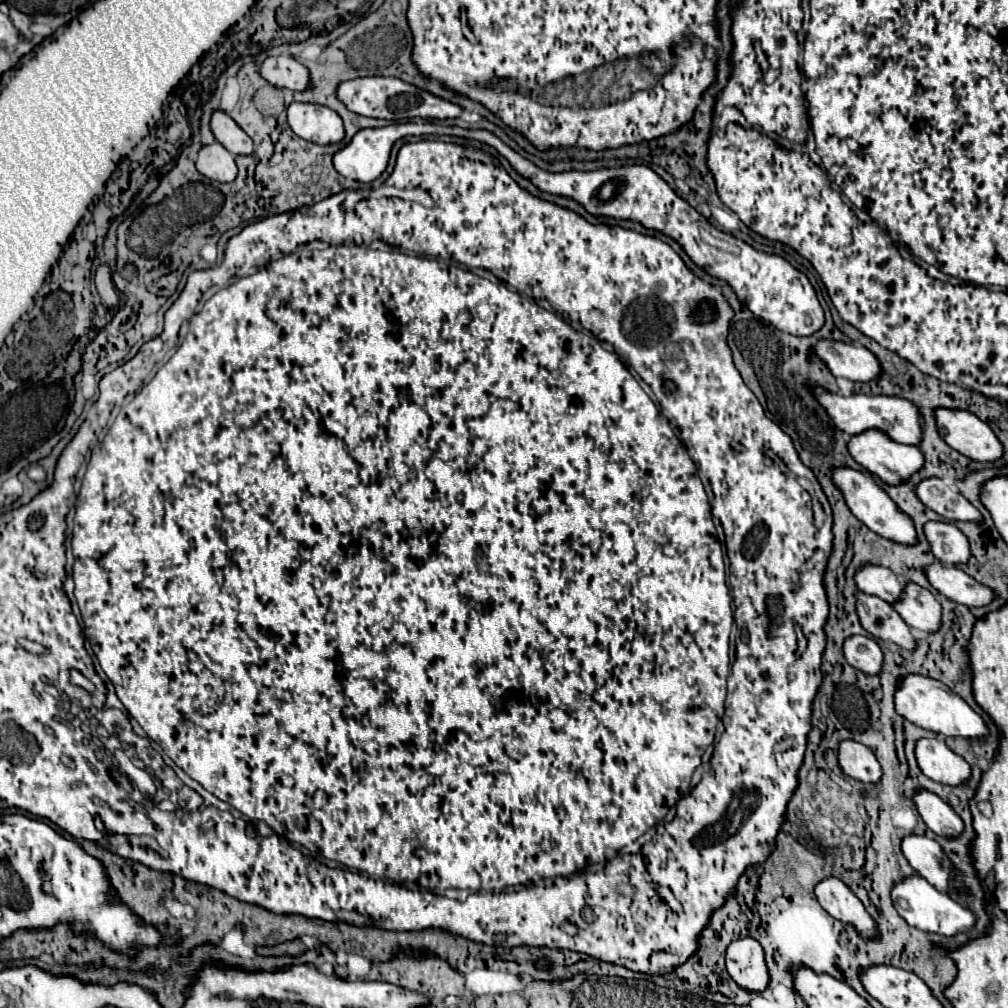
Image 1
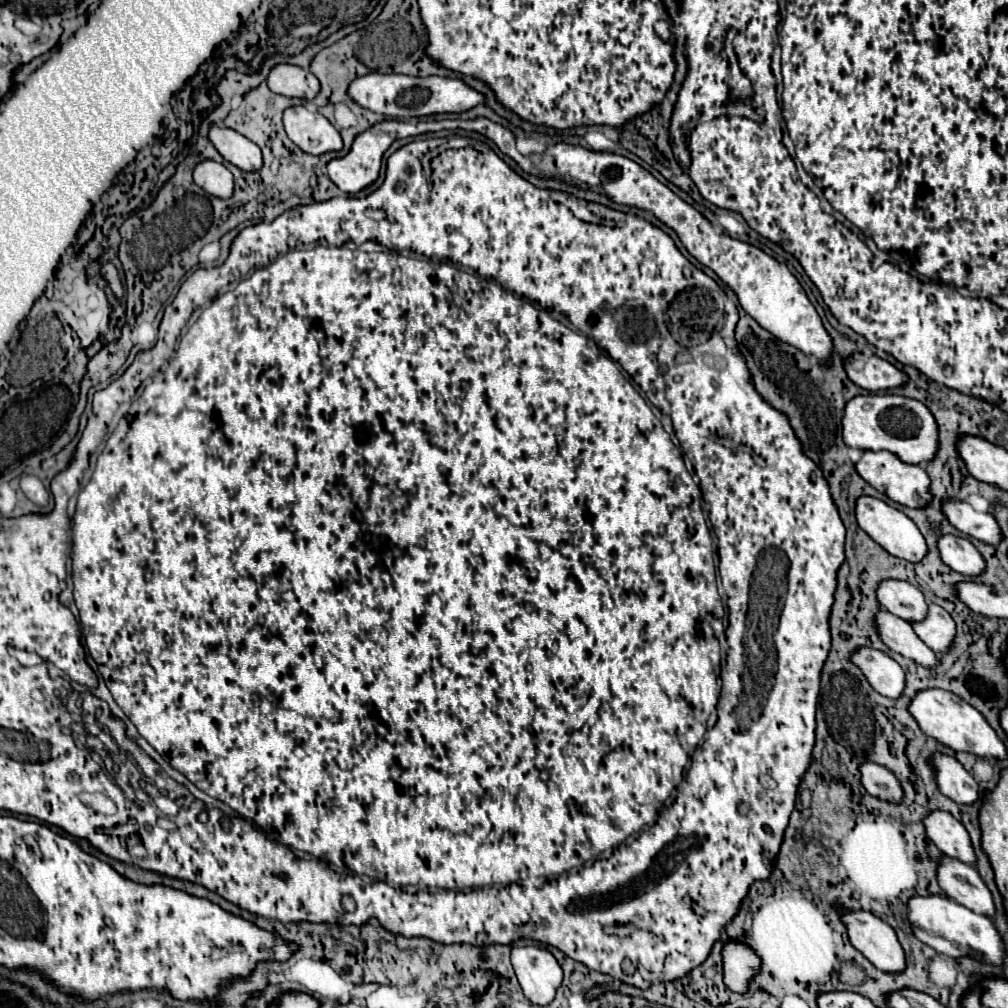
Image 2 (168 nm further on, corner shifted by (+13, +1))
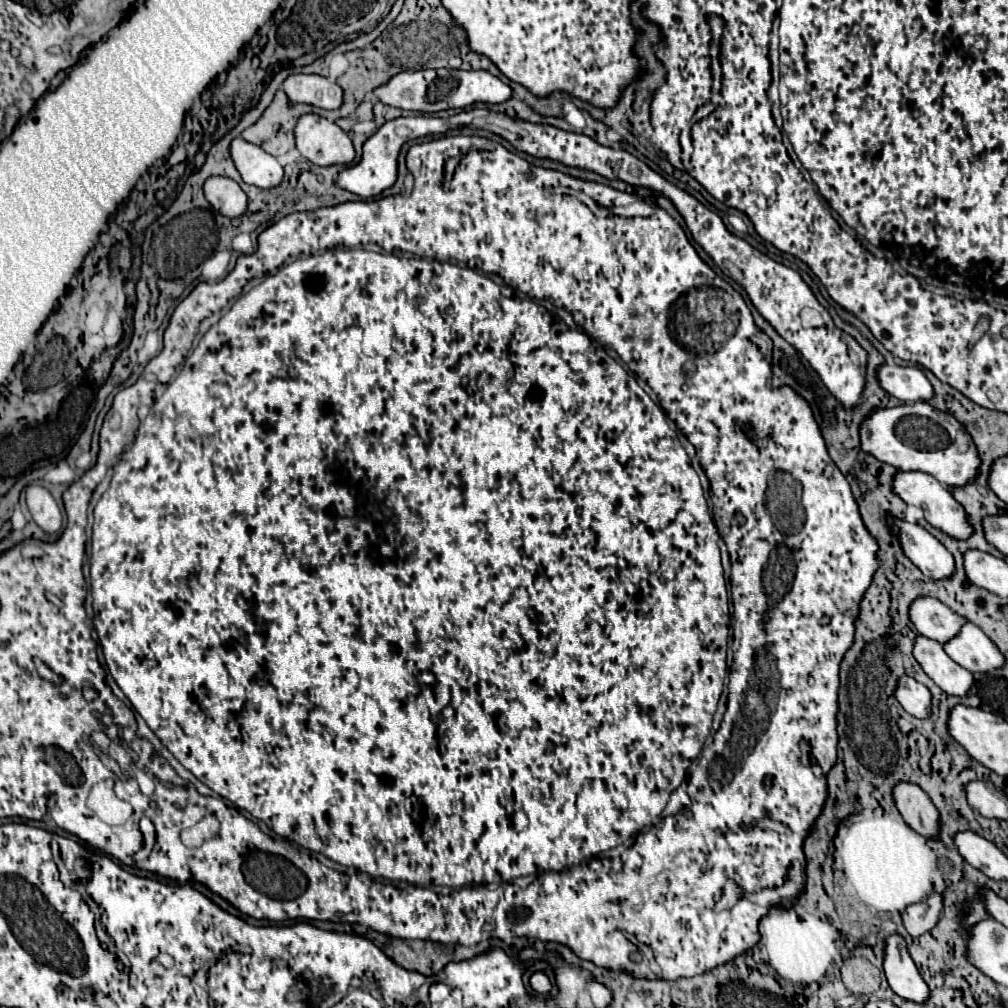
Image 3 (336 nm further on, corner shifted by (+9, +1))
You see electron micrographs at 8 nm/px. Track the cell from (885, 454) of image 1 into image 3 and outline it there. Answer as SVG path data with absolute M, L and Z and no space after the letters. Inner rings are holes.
M898 472L896 480L894 480L894 492L910 506L916 506L924 512L924 518L938 530L942 530L944 534L956 538L956 540L968 540L974 532L972 524L968 522L968 516L962 508L960 502L954 500L952 492L948 492L948 488L944 488L936 478L924 474L924 472Z

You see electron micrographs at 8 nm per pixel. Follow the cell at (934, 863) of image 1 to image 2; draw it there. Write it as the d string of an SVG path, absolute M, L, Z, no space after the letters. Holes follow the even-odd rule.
M942 856L938 860L936 878L940 890L954 902L970 908L976 914L994 914L994 902L992 894L978 876L978 872L950 856Z

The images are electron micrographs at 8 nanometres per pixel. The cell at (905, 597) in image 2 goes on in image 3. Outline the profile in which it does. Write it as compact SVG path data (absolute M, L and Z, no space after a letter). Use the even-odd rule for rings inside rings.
M936 598L914 600L910 608L910 620L916 624L916 630L922 636L932 638L940 644L956 638L960 628L966 624L966 618L962 618Z

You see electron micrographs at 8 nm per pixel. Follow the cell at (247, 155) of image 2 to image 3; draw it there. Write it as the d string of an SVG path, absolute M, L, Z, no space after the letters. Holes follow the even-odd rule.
M236 138L230 146L230 154L246 184L258 188L274 188L282 182L284 168L274 156L264 152L260 146Z

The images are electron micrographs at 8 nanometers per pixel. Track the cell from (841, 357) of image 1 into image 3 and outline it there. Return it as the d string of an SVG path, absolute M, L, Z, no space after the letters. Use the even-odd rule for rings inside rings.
M884 364L878 372L880 386L900 398L902 402L928 402L934 398L934 388L924 372L916 366L896 366Z

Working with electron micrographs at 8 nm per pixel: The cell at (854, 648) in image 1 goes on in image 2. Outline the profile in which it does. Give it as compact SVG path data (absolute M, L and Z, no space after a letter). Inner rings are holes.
M858 648L850 654L850 660L878 694L898 698L904 690L904 670L888 654L874 648Z

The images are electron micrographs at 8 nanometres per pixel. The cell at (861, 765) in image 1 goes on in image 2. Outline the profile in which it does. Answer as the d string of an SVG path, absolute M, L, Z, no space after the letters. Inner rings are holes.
M866 760L866 762L860 764L858 770L860 770L862 786L866 788L866 792L870 796L890 800L890 802L896 802L896 800L902 798L902 788L900 788L898 780L884 766Z

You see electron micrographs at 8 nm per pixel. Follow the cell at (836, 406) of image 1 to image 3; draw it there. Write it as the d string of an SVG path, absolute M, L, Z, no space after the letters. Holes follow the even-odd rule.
M928 402L902 404L894 408L876 410L860 428L864 450L904 472L924 472L934 476L940 484L962 488L974 482L980 474L980 454L966 428L948 412L932 408Z

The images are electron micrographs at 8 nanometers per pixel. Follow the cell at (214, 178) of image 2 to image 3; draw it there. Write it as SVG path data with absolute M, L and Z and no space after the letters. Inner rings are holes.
M226 176L208 178L204 184L204 196L210 202L212 210L226 218L238 218L248 208L248 196L244 190Z

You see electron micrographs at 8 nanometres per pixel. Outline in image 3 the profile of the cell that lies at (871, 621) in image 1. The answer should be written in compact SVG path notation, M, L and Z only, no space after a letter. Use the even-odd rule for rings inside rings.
M924 636L916 638L914 656L922 670L946 692L958 698L966 698L974 686L974 674L956 664L936 640Z

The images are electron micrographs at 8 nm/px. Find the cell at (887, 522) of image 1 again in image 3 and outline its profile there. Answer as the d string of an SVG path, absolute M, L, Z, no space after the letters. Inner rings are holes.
M888 516L888 524L890 524L890 528L894 528L894 526L900 528L898 540L904 548L904 554L922 570L924 576L928 576L932 580L952 578L952 574L956 570L954 556L932 534L928 534L918 524L912 524L906 520L896 520L892 516Z

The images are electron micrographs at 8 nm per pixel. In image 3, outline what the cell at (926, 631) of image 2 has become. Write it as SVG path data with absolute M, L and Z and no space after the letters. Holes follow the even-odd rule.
M968 624L952 644L944 644L948 656L970 672L994 672L1006 666L998 646L974 624Z

